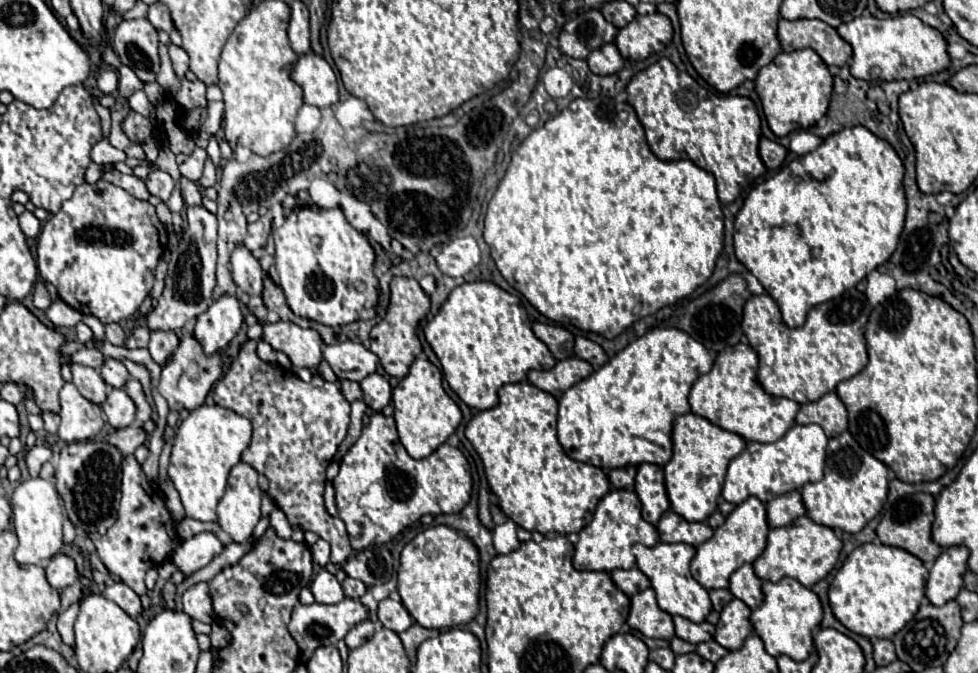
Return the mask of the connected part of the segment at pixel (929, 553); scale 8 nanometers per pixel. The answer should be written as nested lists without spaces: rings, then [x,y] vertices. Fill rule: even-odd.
[[[913,493],[907,495],[903,499],[899,499],[891,511],[887,511],[877,527],[877,537],[881,539],[881,543],[885,545],[893,545],[893,547],[901,547],[909,553],[913,553],[915,557],[919,557],[923,563],[931,565],[935,563],[935,559],[941,555],[941,547],[931,539],[931,525],[935,519],[935,497],[929,493]]]

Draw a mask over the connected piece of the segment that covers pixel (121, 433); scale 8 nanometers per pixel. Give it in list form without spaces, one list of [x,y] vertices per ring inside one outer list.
[[[125,427],[125,429],[117,429],[113,435],[107,435],[107,441],[113,443],[123,457],[131,455],[139,445],[143,445],[147,439],[147,433],[143,427]]]

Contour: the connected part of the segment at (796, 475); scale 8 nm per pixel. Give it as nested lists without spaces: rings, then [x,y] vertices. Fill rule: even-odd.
[[[793,425],[787,435],[775,443],[749,443],[745,451],[729,463],[721,493],[723,499],[739,505],[755,495],[767,503],[777,495],[801,489],[807,481],[819,481],[823,477],[827,441],[829,439],[819,425]]]

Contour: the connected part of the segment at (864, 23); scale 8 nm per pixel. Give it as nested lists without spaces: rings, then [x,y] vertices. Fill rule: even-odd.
[[[899,15],[889,19],[857,17],[851,23],[843,23],[841,27],[837,27],[837,31],[853,47],[851,75],[857,79],[865,81],[917,79],[945,71],[951,65],[945,37],[937,29],[925,25],[915,15]]]

